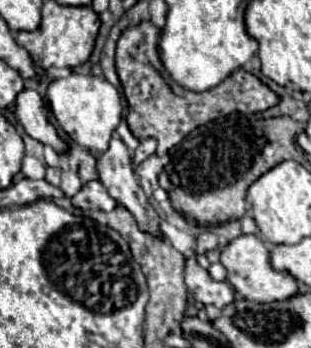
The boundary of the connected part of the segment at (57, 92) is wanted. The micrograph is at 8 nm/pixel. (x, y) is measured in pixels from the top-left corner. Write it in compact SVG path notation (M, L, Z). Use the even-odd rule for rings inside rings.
M71 72L65 78L53 80L47 88L49 108L59 122L59 126L83 148L105 152L111 140L111 132L121 122L121 96L117 88L105 78L97 78L93 74L75 74Z

